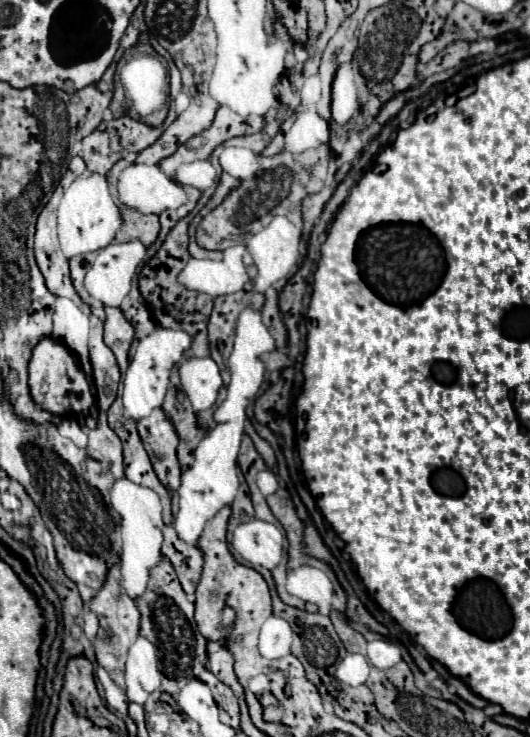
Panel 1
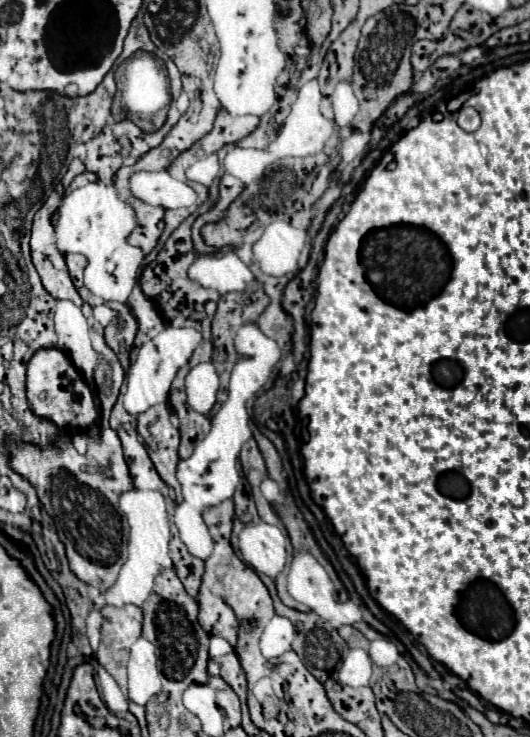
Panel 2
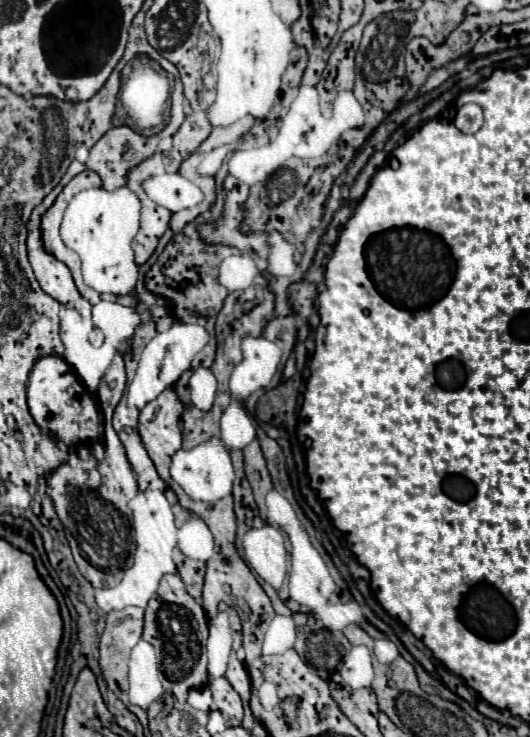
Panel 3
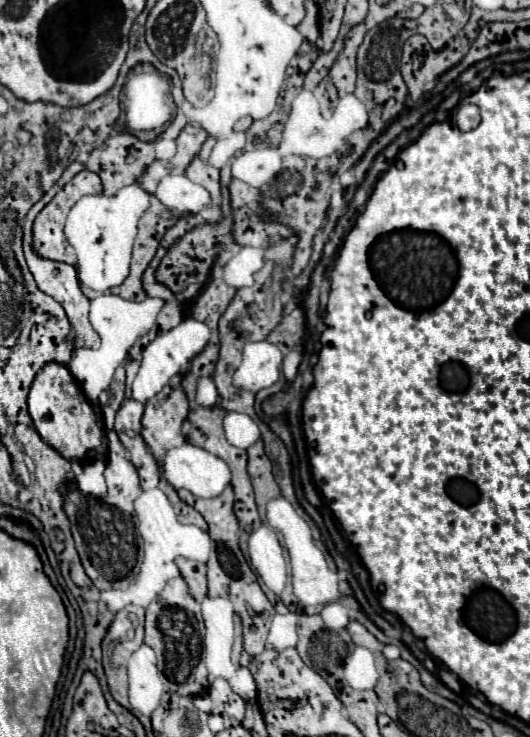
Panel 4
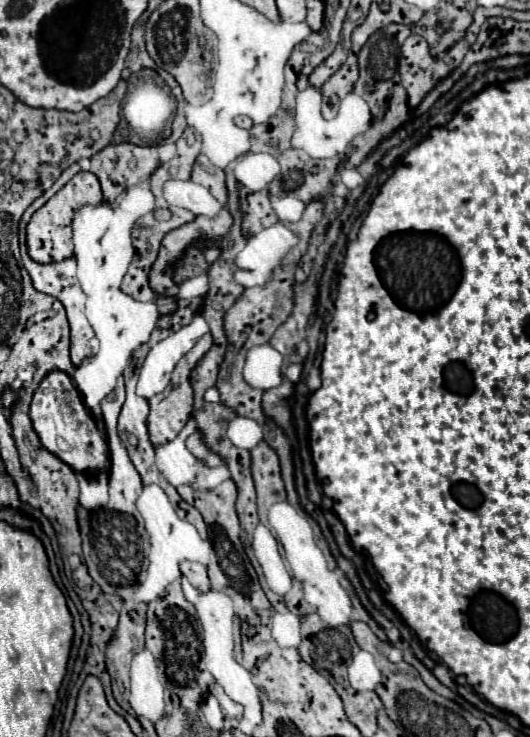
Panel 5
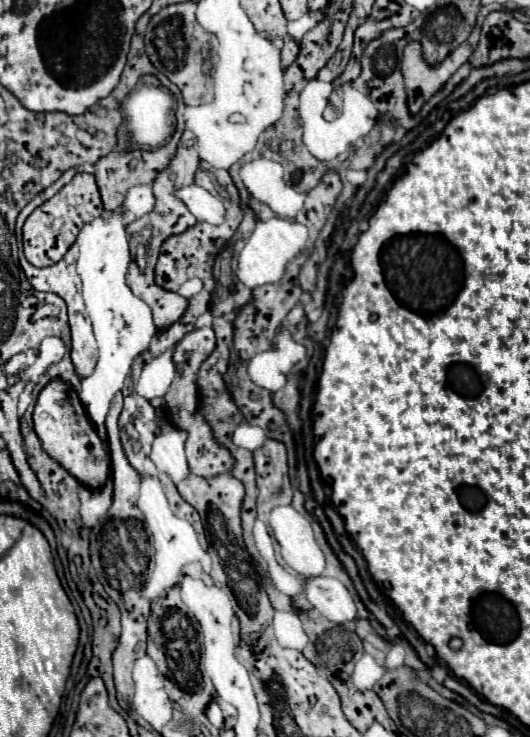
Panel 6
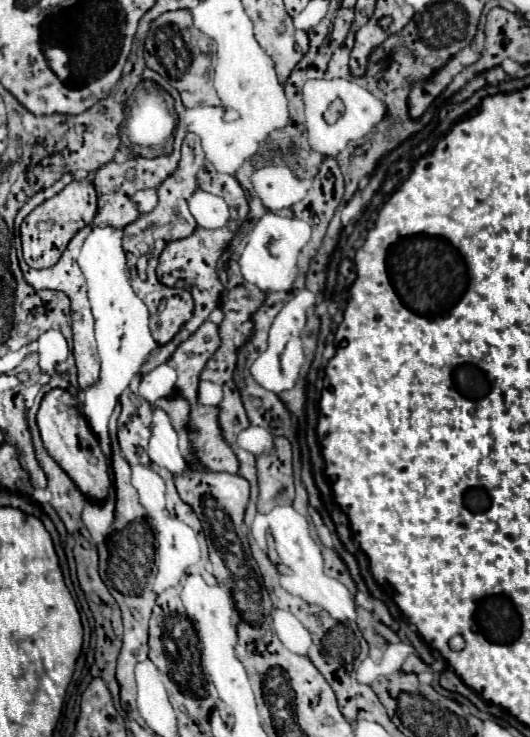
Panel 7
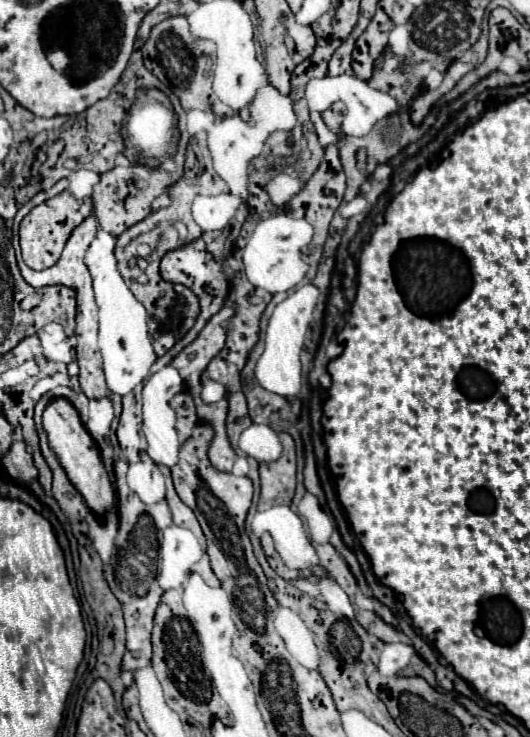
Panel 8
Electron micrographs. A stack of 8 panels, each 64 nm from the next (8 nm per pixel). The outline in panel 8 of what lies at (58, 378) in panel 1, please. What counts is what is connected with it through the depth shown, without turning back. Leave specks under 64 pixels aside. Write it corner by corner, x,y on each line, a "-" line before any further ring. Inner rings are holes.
62,396
52,398
46,404
44,412
42,412
42,426
44,426
44,432
48,436
48,444
50,444
52,452
56,454
60,466
68,474
70,482
78,488
78,492
82,494
82,498
86,500
90,510
94,514
102,516
114,504
114,488
112,488
108,472
106,472
106,468
102,464
98,444
94,442
94,438
90,436
90,432
82,424
80,414
74,408
74,404
70,400
62,398

